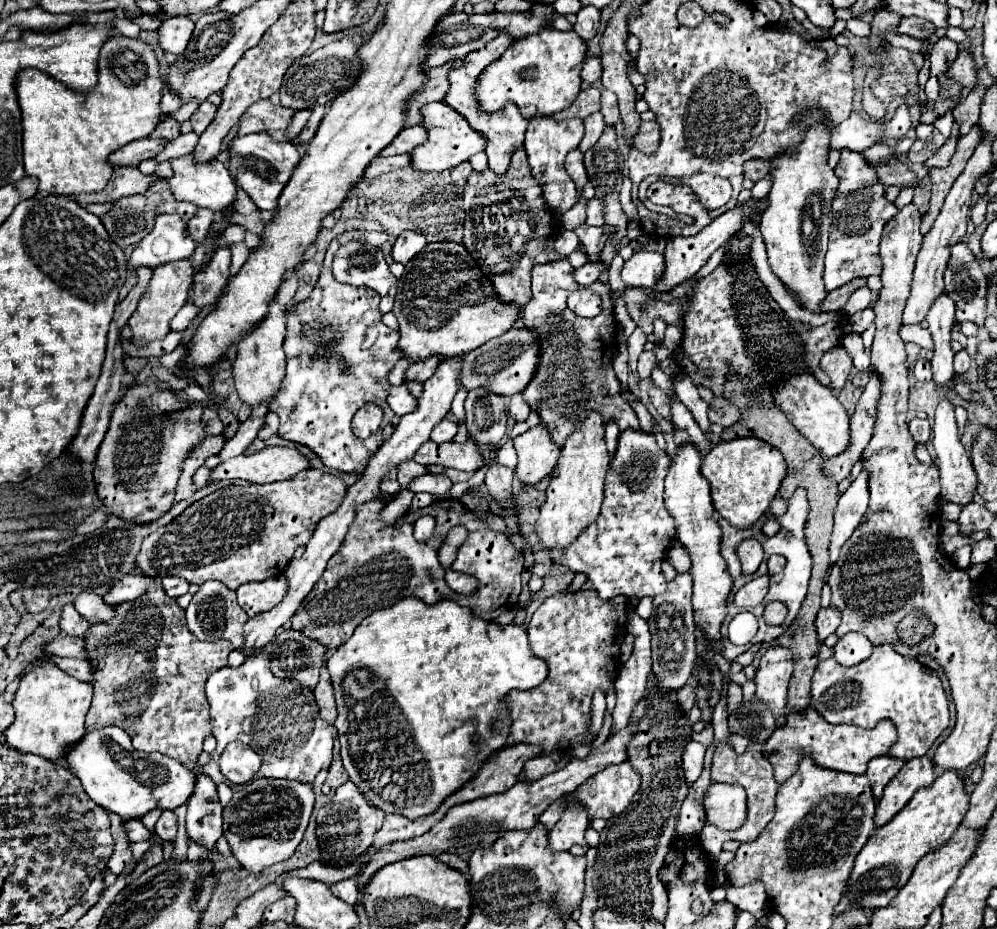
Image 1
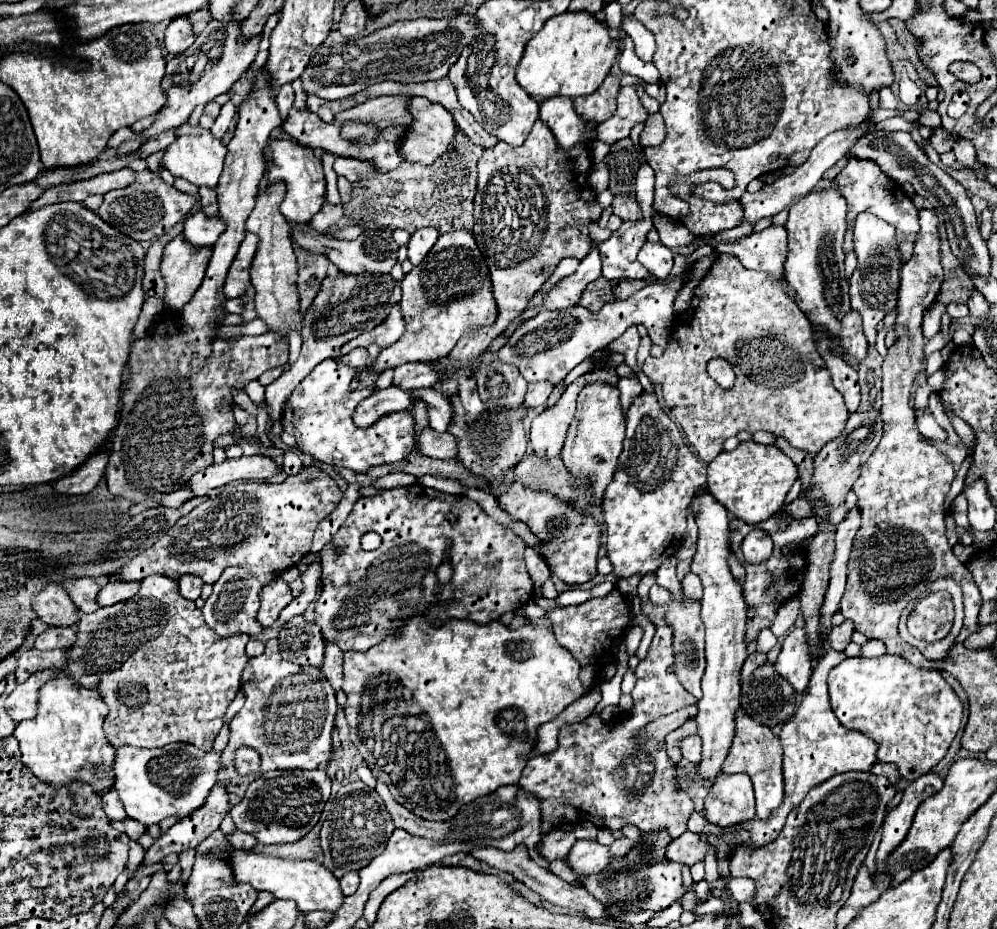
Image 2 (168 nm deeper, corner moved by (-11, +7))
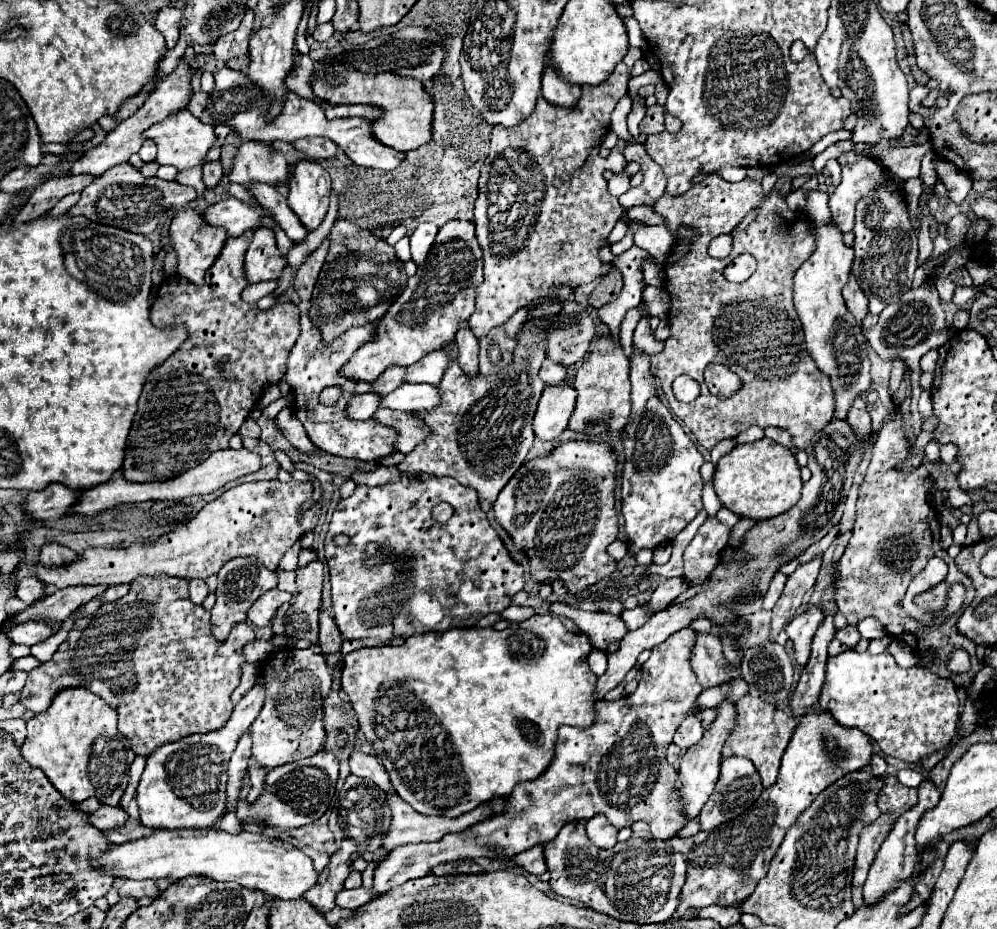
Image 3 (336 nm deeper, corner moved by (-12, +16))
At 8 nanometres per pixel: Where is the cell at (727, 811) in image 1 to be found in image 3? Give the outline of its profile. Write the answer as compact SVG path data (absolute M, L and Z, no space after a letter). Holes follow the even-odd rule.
M725 758L721 762L721 772L719 772L719 780L715 784L715 790L699 814L701 830L713 830L719 824L729 822L735 816L743 814L747 808L753 806L753 802L759 798L761 790L763 790L761 778L759 778L759 772L751 760L747 760L747 758Z

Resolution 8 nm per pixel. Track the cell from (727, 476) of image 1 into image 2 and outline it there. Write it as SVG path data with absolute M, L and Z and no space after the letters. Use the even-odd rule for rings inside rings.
M740 443L734 451L722 451L708 465L708 491L720 501L736 519L748 525L766 521L784 505L784 497L798 479L796 465L776 445Z

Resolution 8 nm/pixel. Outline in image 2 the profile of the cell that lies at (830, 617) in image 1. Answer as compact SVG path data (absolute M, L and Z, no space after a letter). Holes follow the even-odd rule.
M844 619L842 625L832 627L830 633L828 633L828 643L830 643L830 647L836 649L836 651L844 651L844 647L850 643L852 631L854 631L854 625L852 625L852 621L848 621L848 619Z

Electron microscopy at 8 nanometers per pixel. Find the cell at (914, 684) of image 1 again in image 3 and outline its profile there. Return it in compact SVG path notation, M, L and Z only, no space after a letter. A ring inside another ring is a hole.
M855 650L829 656L819 706L829 712L837 724L859 728L873 738L887 756L909 764L947 748L959 720L959 698L953 680L941 678L927 668L901 668L891 654L873 656Z

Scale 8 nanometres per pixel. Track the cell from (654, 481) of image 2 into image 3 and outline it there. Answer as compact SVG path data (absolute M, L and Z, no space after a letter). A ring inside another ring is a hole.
M633 350L631 362L631 416L623 430L625 440L625 470L621 478L625 530L629 538L629 554L637 554L641 548L655 548L663 542L671 542L703 508L699 474L703 456L695 444L687 438L677 424L669 408L657 398L655 378L649 370L649 356Z

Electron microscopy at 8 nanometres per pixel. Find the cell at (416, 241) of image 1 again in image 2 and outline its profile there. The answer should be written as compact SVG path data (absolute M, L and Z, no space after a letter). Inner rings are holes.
M424 227L420 231L416 231L412 237L410 237L410 243L408 243L408 259L412 261L412 265L418 265L424 255L432 249L432 245L436 243L438 239L438 231L432 229L432 227Z

